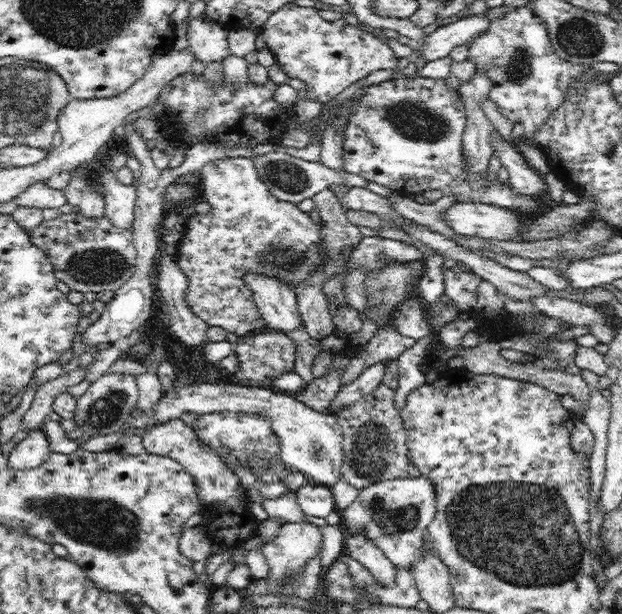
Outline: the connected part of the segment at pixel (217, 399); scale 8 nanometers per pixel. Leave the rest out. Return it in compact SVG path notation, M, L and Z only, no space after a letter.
M191 382L189 385L171 390L144 414L153 415L155 424L180 418L183 412L203 413L231 411L259 413L267 415L273 431L279 437L279 456L285 464L295 467L306 475L312 483L333 487L341 480L341 466L344 460L343 433L333 412L317 412L304 402L297 400L293 394L269 390L265 387L251 387L241 384Z

